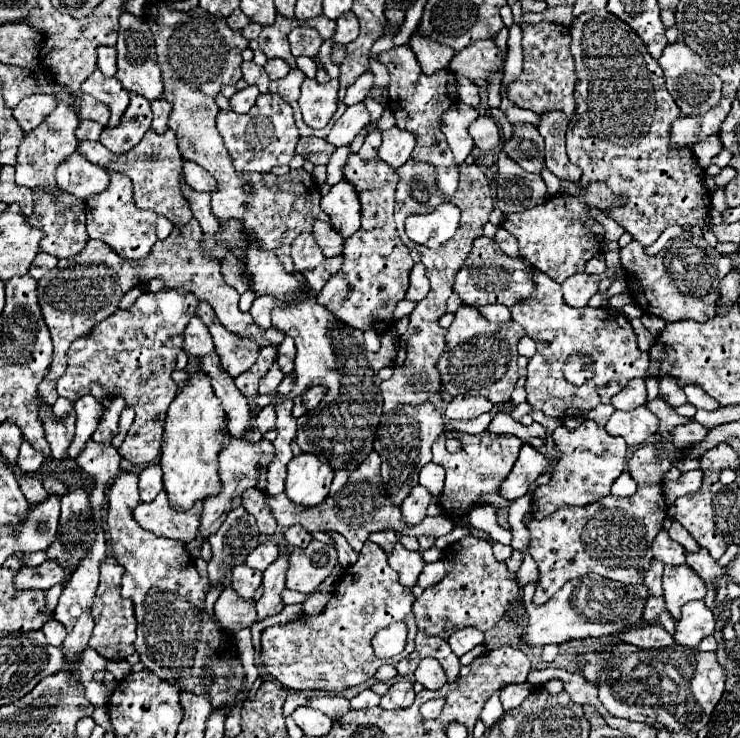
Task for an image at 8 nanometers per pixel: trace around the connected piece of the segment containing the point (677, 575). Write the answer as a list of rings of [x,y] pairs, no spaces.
[[[687,565],[681,567],[665,567],[663,571],[663,591],[665,591],[665,605],[671,611],[673,619],[681,617],[681,607],[689,601],[705,597],[705,583],[701,577],[689,569]]]

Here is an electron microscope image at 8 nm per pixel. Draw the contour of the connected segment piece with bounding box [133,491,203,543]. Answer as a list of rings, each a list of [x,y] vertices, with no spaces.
[[[161,491],[157,499],[139,503],[137,511],[133,511],[133,517],[137,515],[137,523],[159,537],[189,543],[195,539],[201,527],[201,509],[203,501],[197,501],[189,511],[175,511],[167,501],[167,493]]]

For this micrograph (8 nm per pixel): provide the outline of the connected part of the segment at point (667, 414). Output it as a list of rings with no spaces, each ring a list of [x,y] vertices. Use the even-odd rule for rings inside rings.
[[[661,397],[649,401],[647,407],[657,415],[657,419],[659,419],[659,433],[663,435],[663,439],[669,437],[669,433],[673,431],[675,425],[681,425],[681,423],[687,423],[687,421],[689,421],[689,419],[685,419],[685,417],[679,417],[679,415],[675,413],[675,409],[673,409],[671,405],[667,405]]]

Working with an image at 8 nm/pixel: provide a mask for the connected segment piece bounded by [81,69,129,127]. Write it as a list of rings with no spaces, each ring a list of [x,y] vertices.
[[[95,69],[95,73],[91,77],[87,77],[87,81],[81,85],[81,91],[109,107],[111,119],[109,119],[107,127],[119,125],[119,121],[129,105],[129,91],[121,85],[121,81],[117,81],[117,77],[107,79],[101,75],[99,69]]]

